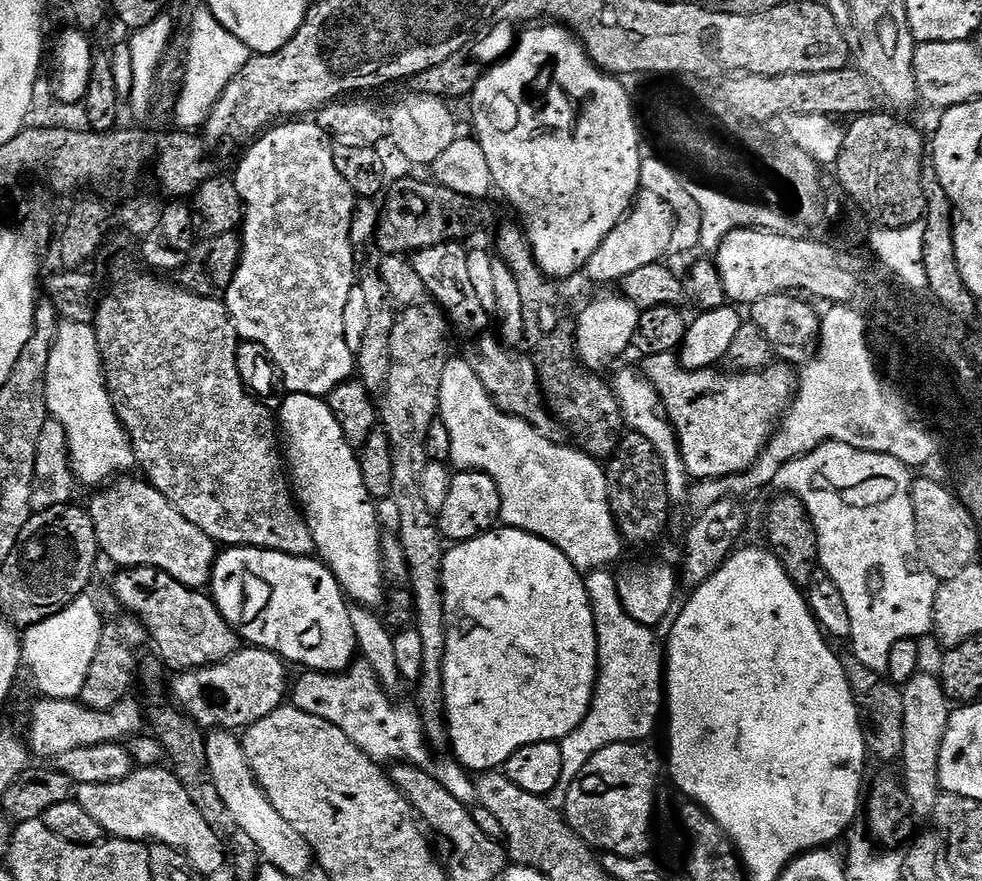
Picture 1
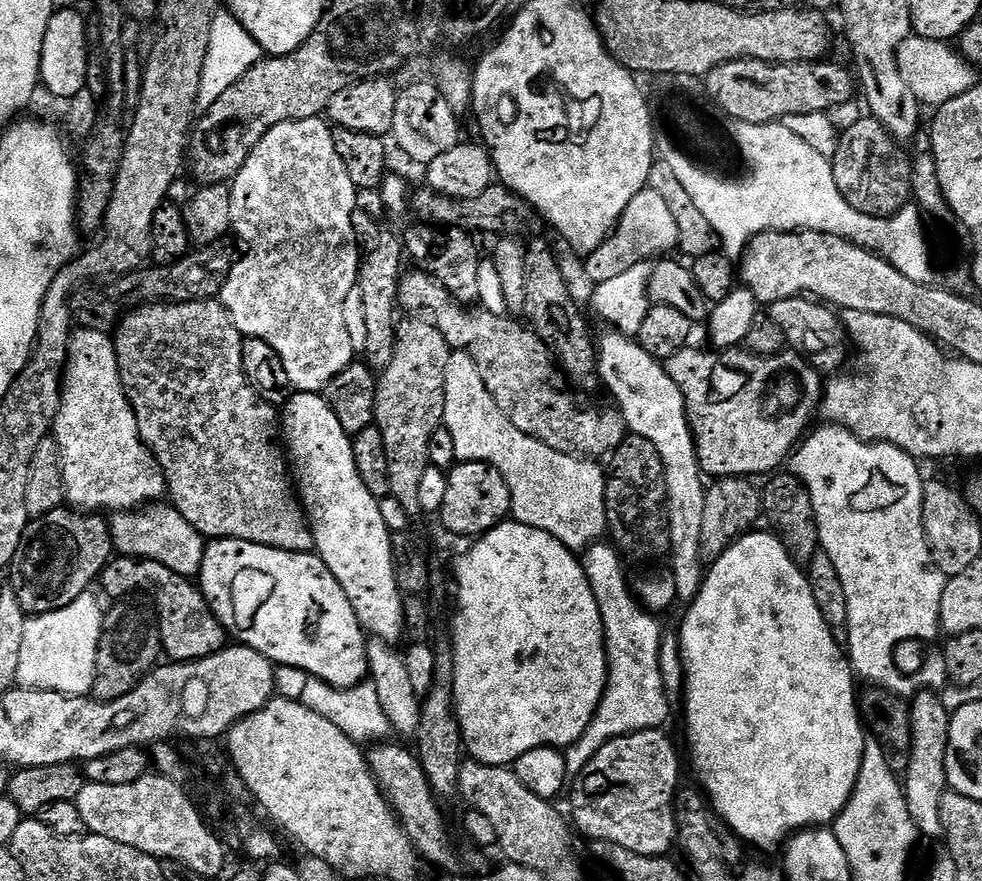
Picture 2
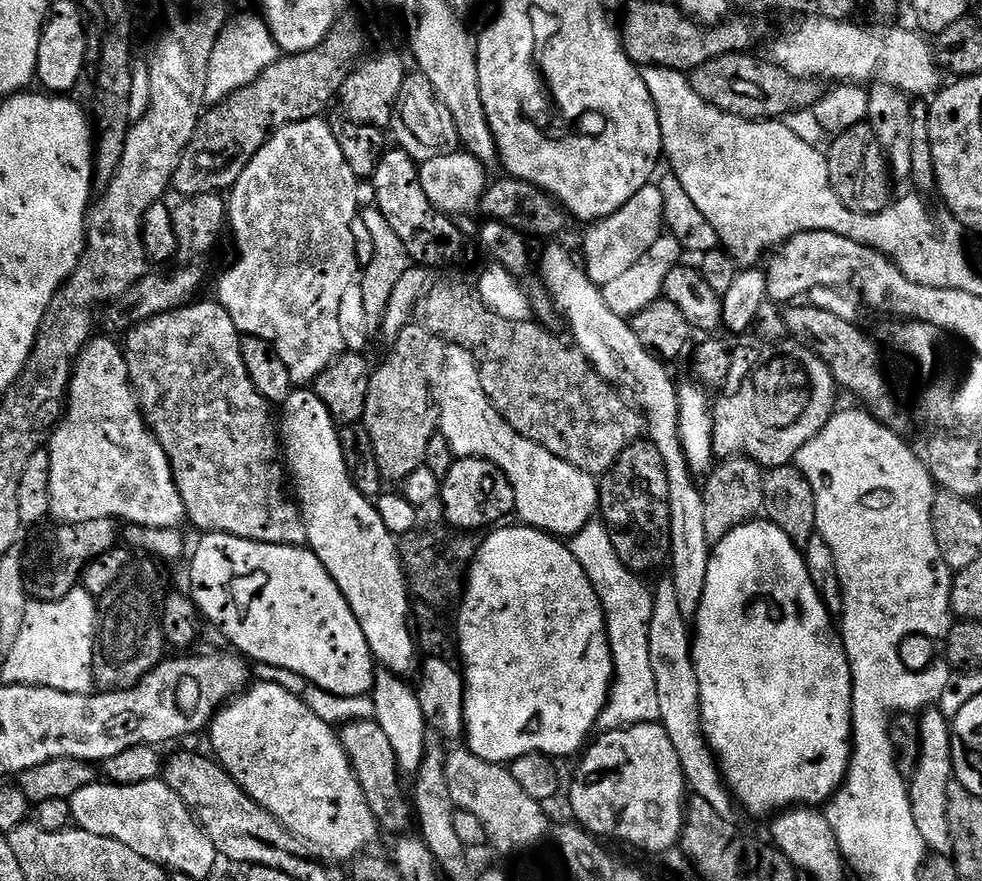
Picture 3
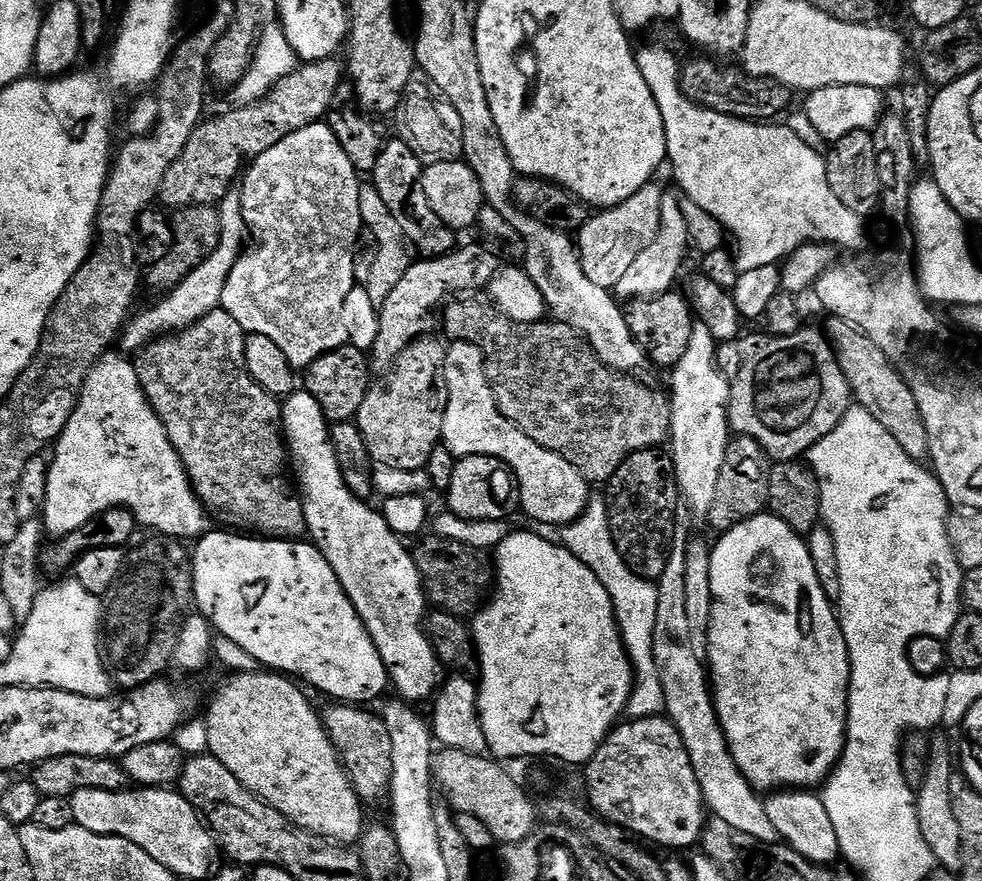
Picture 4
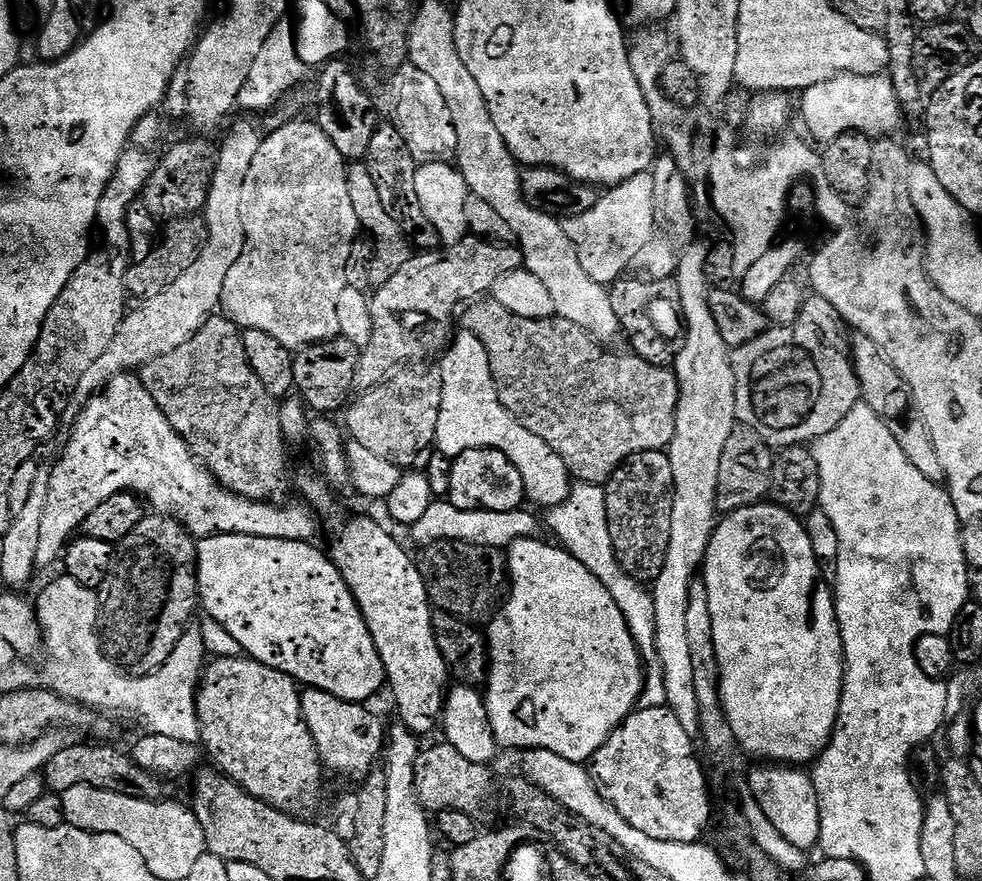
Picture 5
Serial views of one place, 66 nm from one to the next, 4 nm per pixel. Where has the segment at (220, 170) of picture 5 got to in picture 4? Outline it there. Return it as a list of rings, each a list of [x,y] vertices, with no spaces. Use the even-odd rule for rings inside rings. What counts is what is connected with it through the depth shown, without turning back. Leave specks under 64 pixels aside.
[[[232,188],[224,195],[218,205],[220,218],[221,238],[214,254],[202,262],[189,274],[180,284],[171,289],[153,308],[148,308],[145,312],[137,311],[125,323],[122,329],[123,351],[128,354],[136,354],[148,347],[154,340],[161,336],[183,332],[192,324],[196,324],[206,314],[217,311],[221,307],[220,299],[222,290],[226,290],[226,278],[230,278],[230,270],[238,262],[238,258],[245,250],[246,239],[249,237],[248,228],[245,225],[245,218],[242,214],[241,194],[239,189]],[[137,315],[137,316],[136,316]],[[136,316],[136,317],[135,317]]]

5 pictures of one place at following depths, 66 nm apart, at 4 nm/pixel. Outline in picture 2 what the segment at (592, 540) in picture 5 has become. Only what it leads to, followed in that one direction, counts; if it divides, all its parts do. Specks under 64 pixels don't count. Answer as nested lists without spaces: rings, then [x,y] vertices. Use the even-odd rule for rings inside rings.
[[[597,542],[583,553],[584,573],[594,590],[598,610],[604,623],[604,642],[608,645],[608,681],[598,710],[602,721],[611,727],[611,732],[641,732],[651,728],[663,729],[668,720],[670,697],[662,682],[662,670],[658,666],[660,656],[660,637],[662,629],[656,625],[657,617],[643,607],[637,600],[633,585],[624,577],[624,564],[621,553],[611,543]]]

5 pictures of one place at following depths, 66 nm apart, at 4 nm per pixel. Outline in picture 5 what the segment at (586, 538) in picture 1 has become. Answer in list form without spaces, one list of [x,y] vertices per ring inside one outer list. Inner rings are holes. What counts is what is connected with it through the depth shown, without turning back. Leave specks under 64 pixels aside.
[[[461,331],[451,341],[450,347],[443,353],[440,362],[438,371],[442,382],[442,406],[438,410],[438,430],[435,443],[439,455],[455,458],[461,456],[468,448],[498,450],[502,454],[506,454],[506,458],[510,458],[510,462],[514,462],[514,466],[518,466],[518,474],[522,474],[524,495],[529,505],[537,504],[541,510],[557,508],[572,491],[573,481],[569,477],[566,462],[562,462],[562,458],[558,458],[558,454],[554,454],[554,450],[550,450],[550,446],[546,446],[546,442],[542,442],[542,438],[538,438],[538,434],[530,434],[530,430],[523,428],[501,406],[496,393],[496,383],[489,366],[486,346],[482,346],[482,342],[478,342],[478,338],[474,338],[474,334]]]

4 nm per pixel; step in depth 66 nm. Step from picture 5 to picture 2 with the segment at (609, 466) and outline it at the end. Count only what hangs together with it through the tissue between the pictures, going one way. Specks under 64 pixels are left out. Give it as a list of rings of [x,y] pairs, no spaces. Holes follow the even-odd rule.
[[[405,271],[400,277],[399,303],[420,304],[424,311],[421,313],[430,317],[449,348],[474,358],[474,366],[478,366],[478,374],[482,374],[482,382],[486,382],[486,390],[490,390],[498,410],[502,410],[518,430],[562,454],[601,458],[615,452],[626,435],[619,408],[591,408],[588,404],[579,404],[577,393],[564,389],[566,380],[556,357],[527,323],[508,314],[492,314],[481,306],[469,307],[455,300],[450,290],[443,288],[433,276],[411,271]]]

